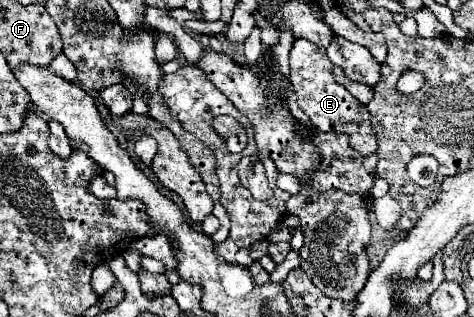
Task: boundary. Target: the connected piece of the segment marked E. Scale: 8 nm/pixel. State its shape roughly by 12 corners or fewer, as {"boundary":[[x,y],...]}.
{"boundary":[[290,49],[298,107],[318,131],[348,135],[366,157],[378,149],[370,113],[336,83],[324,49]]}

